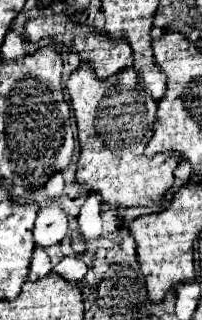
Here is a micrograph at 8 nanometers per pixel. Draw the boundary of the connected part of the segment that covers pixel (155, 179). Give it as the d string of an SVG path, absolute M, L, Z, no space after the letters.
M81 65L67 81L71 105L79 127L81 155L77 161L77 183L97 193L105 205L121 207L161 207L167 191L173 185L177 159L161 153L151 159L143 155L145 145L153 135L157 103L137 83L133 69L123 69L107 81L99 81L91 67Z

